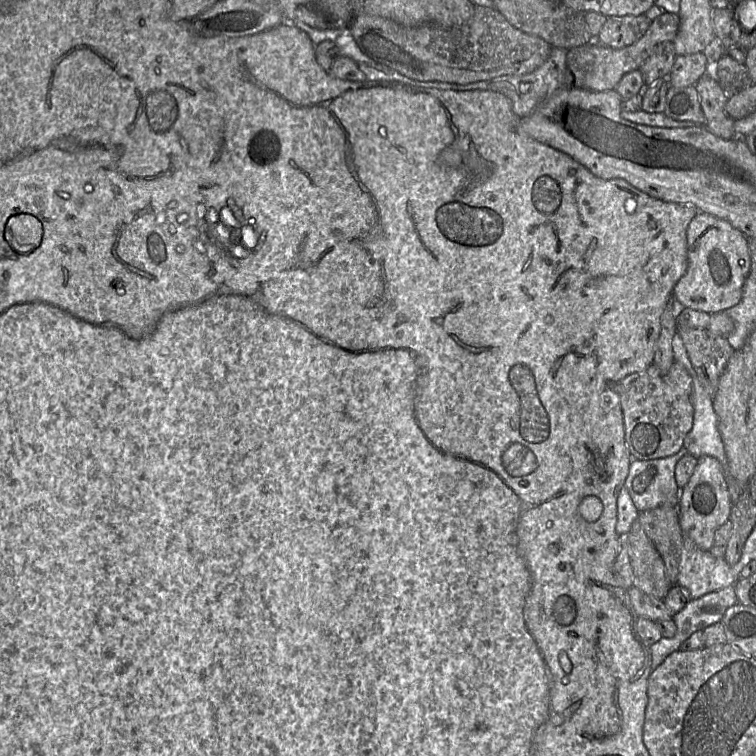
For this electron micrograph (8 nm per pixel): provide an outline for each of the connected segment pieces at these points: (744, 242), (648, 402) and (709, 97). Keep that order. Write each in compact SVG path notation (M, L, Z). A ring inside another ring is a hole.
M699 212L687 229L688 268L673 289L672 297L684 308L718 313L736 306L750 273L751 258L747 237L728 221Z
M676 361L665 375L654 364L644 372L634 374L639 374L639 377L620 395L625 441L631 456L638 460L672 456L684 447L684 439L693 425L692 378Z
M707 74L691 86L695 86L698 92L700 105L706 117L706 128L722 139L738 136L735 132L735 120L725 110L729 95L714 75Z

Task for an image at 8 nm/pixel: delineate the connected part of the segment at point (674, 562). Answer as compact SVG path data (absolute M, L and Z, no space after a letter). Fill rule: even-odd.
M661 505L639 512L638 521L660 553L669 581L672 585L677 585L684 545L684 535L679 524L678 505Z

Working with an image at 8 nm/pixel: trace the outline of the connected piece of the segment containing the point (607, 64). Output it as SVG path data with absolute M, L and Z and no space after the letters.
M665 12L652 21L644 36L633 45L622 49L613 49L596 41L591 41L582 46L569 49L566 54L566 64L573 76L572 86L593 92L615 90L624 75L639 70L643 62L659 44L665 41L673 41L678 33L679 26L679 15Z

